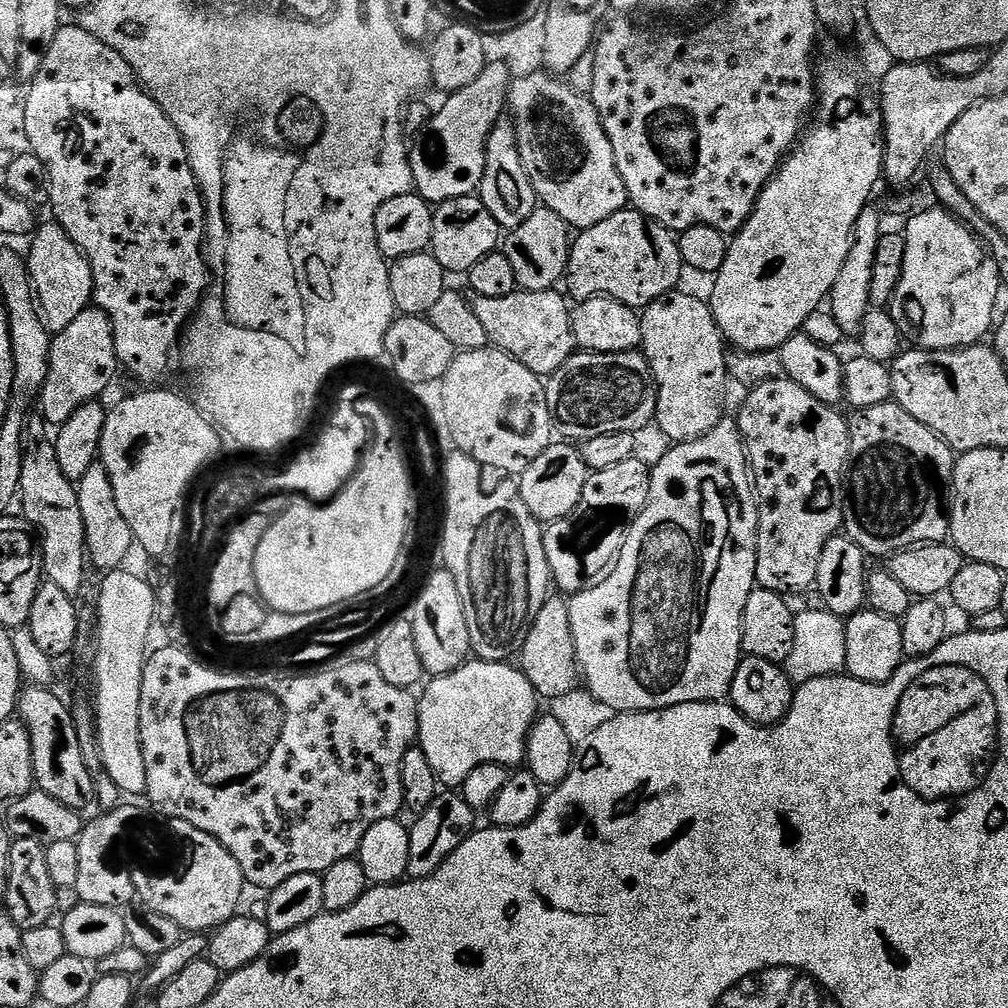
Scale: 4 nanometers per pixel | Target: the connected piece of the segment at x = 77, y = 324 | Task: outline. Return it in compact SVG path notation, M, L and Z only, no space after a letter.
M89 306L86 310L82 310L82 314L78 314L78 318L74 318L74 322L70 322L70 326L66 326L66 330L55 333L52 337L50 370L48 371L44 388L40 391L38 401L39 407L41 409L44 407L42 415L45 421L49 425L59 426L66 423L70 416L82 406L99 401L101 399L100 395L111 386L116 372L118 373L118 361L116 359L116 351L114 350L114 330L112 329L112 324L101 308Z

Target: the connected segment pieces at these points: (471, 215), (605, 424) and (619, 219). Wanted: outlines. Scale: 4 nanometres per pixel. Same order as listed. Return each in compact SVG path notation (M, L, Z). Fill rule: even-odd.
M479 195L463 196L448 200L445 204L435 205L432 213L434 230L432 231L432 257L443 266L445 273L460 272L467 274L482 258L497 251L502 244L500 223L486 210Z
M577 351L554 375L547 377L544 390L552 422L565 441L587 442L590 438L613 436L619 432L639 433L639 428L651 425L656 419L656 379L643 351L585 352Z
M638 211L610 214L606 222L583 229L573 239L566 273L567 295L576 302L609 296L611 300L643 310L673 291L679 285L676 283L680 275L686 272L677 241L668 229Z

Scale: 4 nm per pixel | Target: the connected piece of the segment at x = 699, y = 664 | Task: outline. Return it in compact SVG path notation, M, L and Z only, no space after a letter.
M725 418L714 430L702 438L685 444L672 444L669 452L657 464L651 465L650 494L642 514L628 527L626 542L622 546L616 563L603 577L602 582L593 583L584 592L577 592L567 601L579 675L586 685L593 700L610 706L613 713L625 712L659 712L662 708L689 704L690 702L720 702L731 693L732 679L742 659L742 614L756 583L756 531L758 530L758 513L754 485L750 479L748 456L744 453L744 439L736 426L735 419Z

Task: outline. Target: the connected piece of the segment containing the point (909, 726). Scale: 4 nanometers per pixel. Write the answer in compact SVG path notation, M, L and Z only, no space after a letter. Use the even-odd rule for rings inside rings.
M938 666L926 670L902 694L902 702L892 723L892 738L900 758L900 777L924 800L946 800L965 796L979 787L992 769L993 756L1000 738L998 706L990 694L990 686L966 666Z

